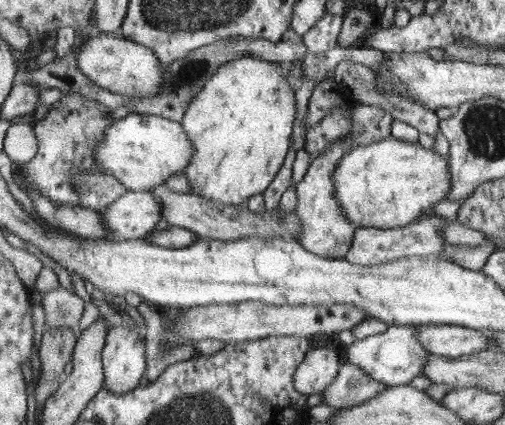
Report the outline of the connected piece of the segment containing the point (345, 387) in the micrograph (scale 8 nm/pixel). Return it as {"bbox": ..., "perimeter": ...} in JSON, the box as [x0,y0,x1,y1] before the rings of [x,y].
{"bbox":[320,364,389,409],"perimeter":[[[355,364],[342,366],[343,372],[339,372],[339,380],[320,392],[323,405],[335,409],[353,407],[389,387],[375,378],[369,378],[367,372],[363,372],[363,368],[357,368]]]}

